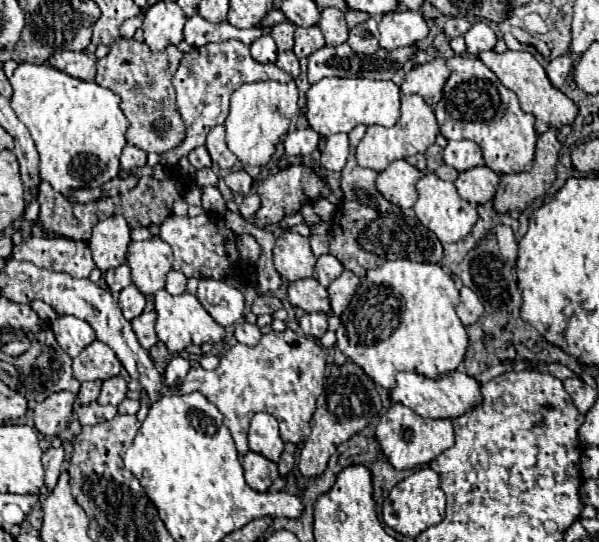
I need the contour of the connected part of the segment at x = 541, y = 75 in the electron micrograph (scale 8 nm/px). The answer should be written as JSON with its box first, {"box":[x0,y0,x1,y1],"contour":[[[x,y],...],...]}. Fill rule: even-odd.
{"box":[479,51,579,133],"contour":[[[485,51],[479,55],[479,59],[499,77],[499,81],[517,93],[521,109],[525,113],[535,115],[535,129],[537,133],[545,133],[549,129],[561,129],[563,125],[571,125],[579,113],[579,107],[557,87],[551,85],[545,69],[539,65],[539,61],[527,53],[527,51],[505,51],[505,53],[495,53],[495,51]]]}

